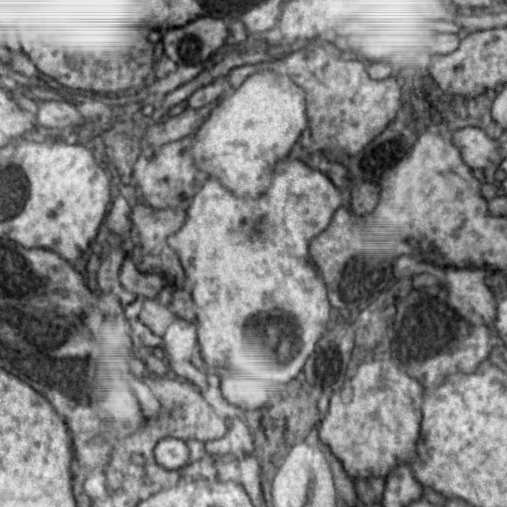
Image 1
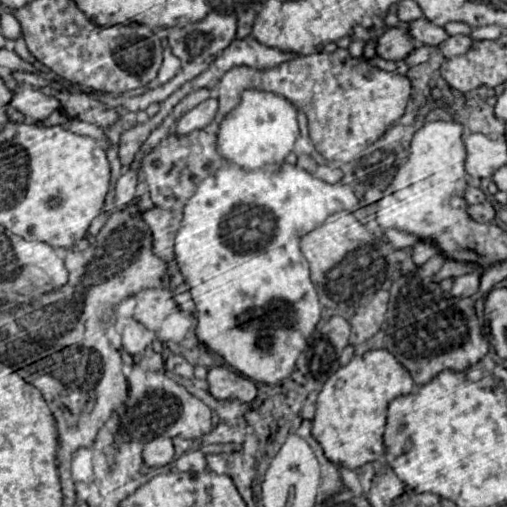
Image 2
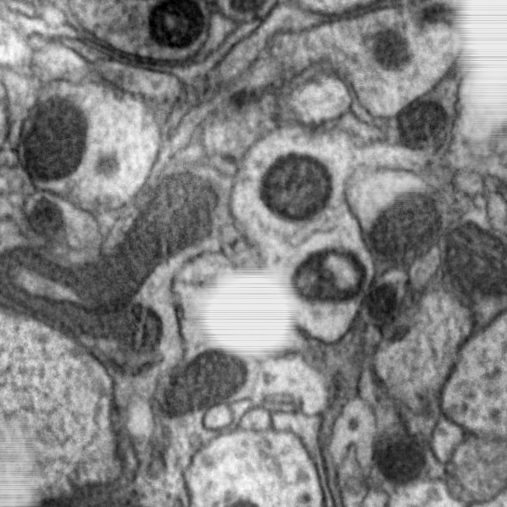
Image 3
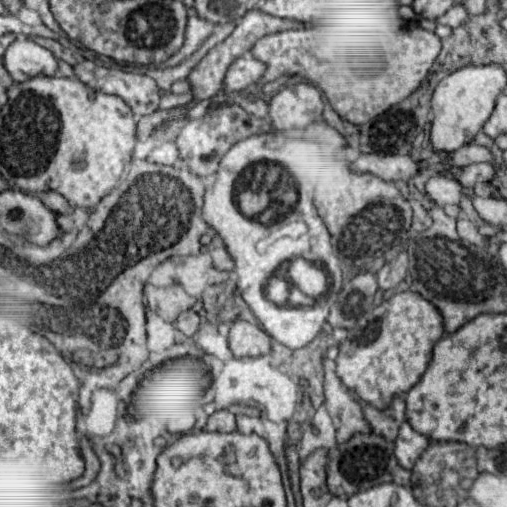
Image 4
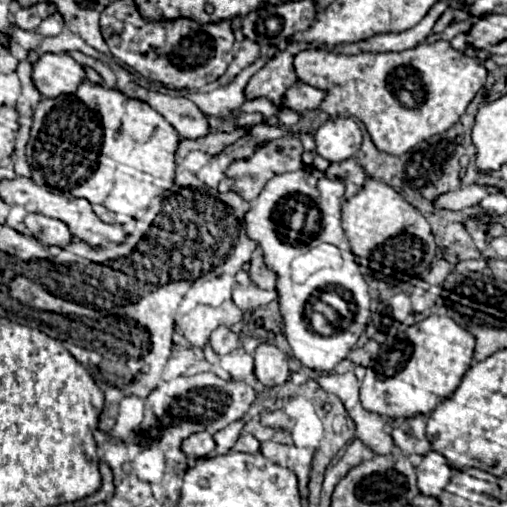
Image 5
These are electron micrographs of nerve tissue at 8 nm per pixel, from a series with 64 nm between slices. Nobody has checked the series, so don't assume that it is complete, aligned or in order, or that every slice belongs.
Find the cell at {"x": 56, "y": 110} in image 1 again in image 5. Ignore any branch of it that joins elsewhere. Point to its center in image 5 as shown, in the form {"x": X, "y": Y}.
{"x": 53, "y": 75}

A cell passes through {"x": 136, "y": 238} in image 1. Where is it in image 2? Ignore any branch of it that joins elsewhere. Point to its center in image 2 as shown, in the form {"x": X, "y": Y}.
{"x": 164, "y": 224}

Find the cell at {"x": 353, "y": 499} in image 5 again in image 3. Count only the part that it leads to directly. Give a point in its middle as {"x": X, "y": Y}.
{"x": 398, "y": 460}

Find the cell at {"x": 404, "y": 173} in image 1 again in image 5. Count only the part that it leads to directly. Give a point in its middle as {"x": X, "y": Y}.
{"x": 503, "y": 128}

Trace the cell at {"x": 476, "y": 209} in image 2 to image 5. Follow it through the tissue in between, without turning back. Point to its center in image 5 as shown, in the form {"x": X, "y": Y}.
{"x": 496, "y": 205}

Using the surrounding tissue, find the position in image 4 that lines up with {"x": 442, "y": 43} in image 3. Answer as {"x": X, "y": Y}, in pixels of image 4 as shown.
{"x": 416, "y": 52}

